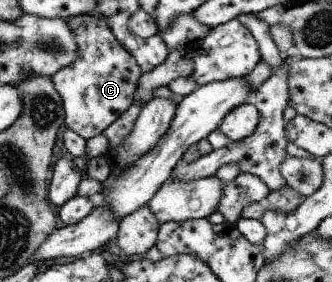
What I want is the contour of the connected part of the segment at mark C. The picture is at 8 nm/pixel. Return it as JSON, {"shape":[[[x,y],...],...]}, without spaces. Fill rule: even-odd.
{"shape":[[[71,16],[67,26],[77,42],[77,60],[61,68],[51,80],[61,96],[65,110],[64,125],[85,141],[101,135],[133,104],[133,94],[142,72],[135,58],[121,46],[109,28],[105,16]]]}

